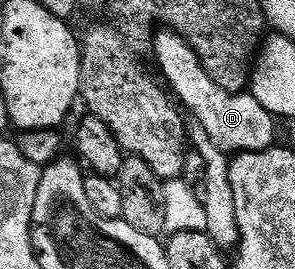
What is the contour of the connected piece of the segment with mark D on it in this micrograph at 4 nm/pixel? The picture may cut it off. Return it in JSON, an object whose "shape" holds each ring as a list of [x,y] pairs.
{"shape":[[[164,28],[161,31],[152,42],[152,48],[156,52],[156,62],[160,65],[165,78],[163,81],[170,90],[172,85],[171,93],[175,101],[196,117],[195,125],[206,128],[206,136],[214,140],[219,150],[231,152],[233,155],[273,149],[277,145],[277,119],[273,118],[270,112],[266,112],[266,108],[262,108],[258,100],[254,100],[251,92],[231,94],[226,92],[226,88],[218,88],[218,84],[210,80],[206,68],[202,68],[194,48],[188,46],[187,40],[173,30]]]}

